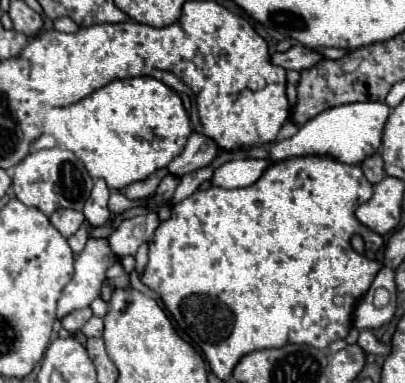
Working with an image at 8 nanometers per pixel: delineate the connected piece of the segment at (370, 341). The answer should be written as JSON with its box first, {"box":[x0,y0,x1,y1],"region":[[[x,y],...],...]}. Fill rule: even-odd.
{"box":[357,331,389,355],"region":[[[361,331],[357,345],[363,349],[363,353],[375,353],[375,355],[387,355],[389,353],[389,345],[379,343],[371,331]]]}

